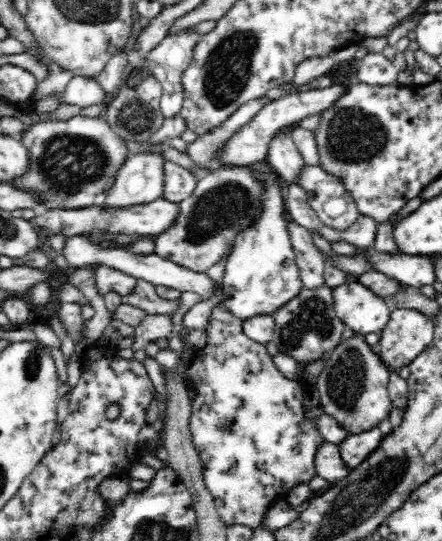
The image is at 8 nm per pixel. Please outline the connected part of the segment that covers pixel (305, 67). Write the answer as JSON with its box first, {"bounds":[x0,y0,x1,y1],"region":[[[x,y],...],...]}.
{"bounds":[293,40,362,86],"region":[[[361,40],[350,46],[333,50],[329,56],[304,59],[297,67],[293,82],[298,86],[306,85],[312,80],[326,76],[339,61],[351,61],[355,52],[362,46]]]}

